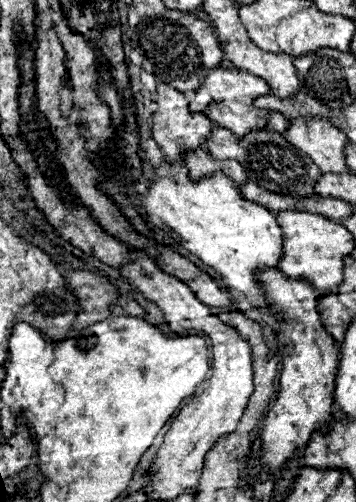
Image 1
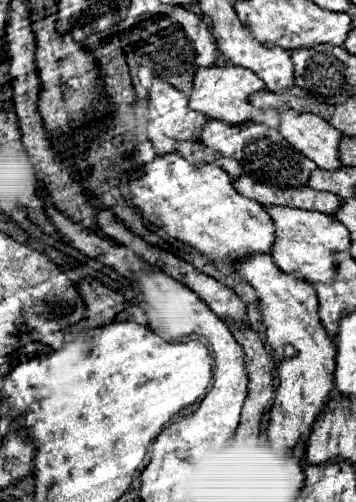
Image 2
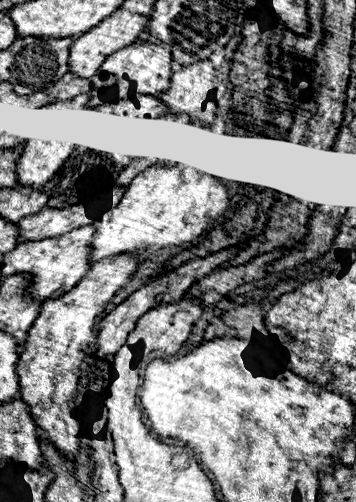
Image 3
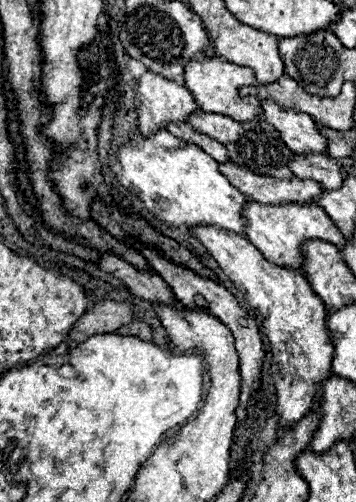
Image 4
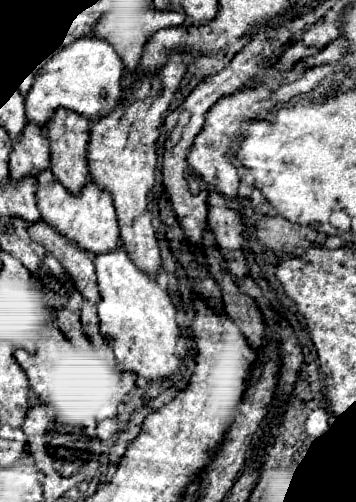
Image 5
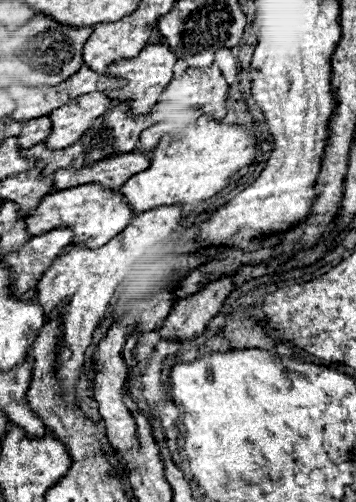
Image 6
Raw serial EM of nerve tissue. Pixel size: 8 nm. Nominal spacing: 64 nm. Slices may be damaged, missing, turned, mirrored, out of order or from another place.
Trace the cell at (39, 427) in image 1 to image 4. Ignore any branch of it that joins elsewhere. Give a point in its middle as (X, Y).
(82, 438)

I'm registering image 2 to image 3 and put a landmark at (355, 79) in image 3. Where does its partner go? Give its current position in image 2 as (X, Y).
(5, 99)

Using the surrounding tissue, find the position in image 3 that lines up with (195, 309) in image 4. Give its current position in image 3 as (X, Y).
(158, 317)

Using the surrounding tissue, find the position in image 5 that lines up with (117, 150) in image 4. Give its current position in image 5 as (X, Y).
(167, 368)

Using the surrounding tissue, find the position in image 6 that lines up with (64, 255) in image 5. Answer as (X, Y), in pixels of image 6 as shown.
(88, 180)

